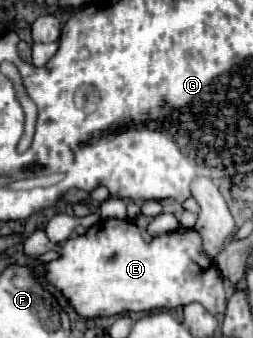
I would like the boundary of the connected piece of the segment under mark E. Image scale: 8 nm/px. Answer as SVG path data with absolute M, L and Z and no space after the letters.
M108 218L100 220L86 234L68 238L64 244L54 244L48 240L44 230L32 232L24 240L26 256L38 256L46 250L56 250L60 256L54 262L48 262L44 272L46 280L64 294L64 298L72 304L76 314L82 318L98 318L98 316L114 316L122 312L146 312L146 310L170 310L176 306L186 306L190 302L200 302L210 314L224 314L226 296L224 296L224 278L220 276L212 258L202 252L202 240L196 230L174 230L170 234L162 234L156 238L144 236L144 230L128 220Z

